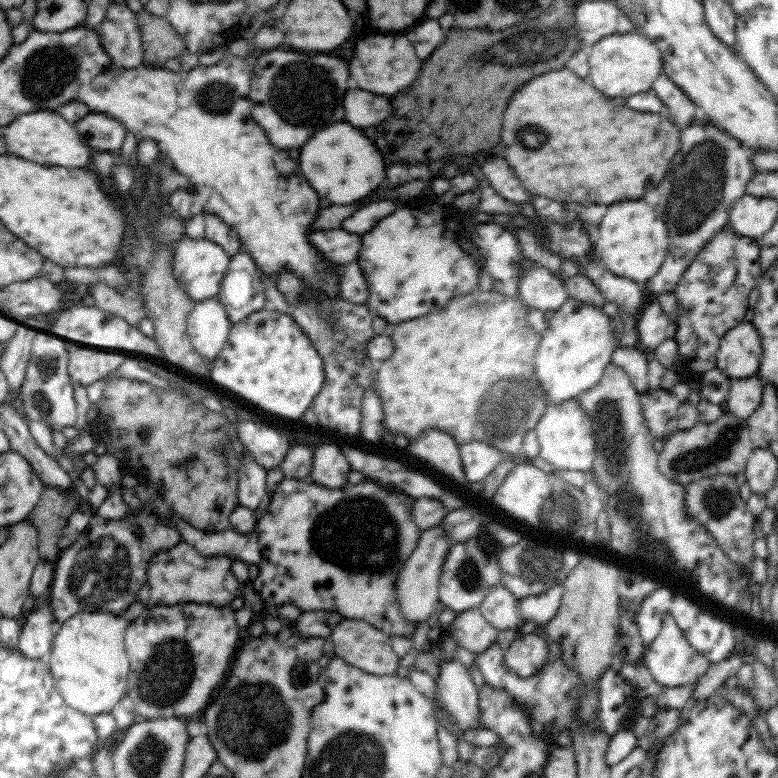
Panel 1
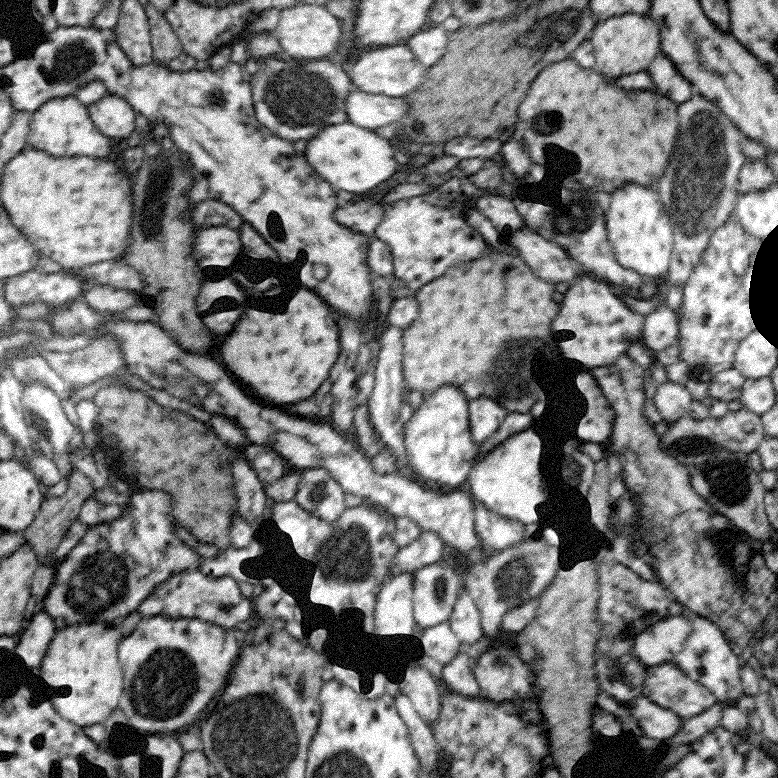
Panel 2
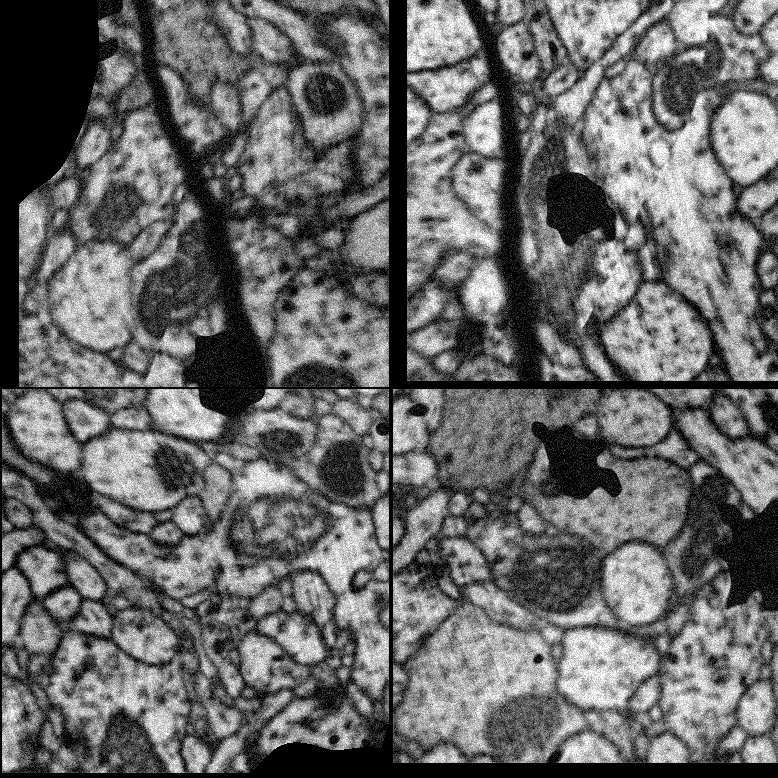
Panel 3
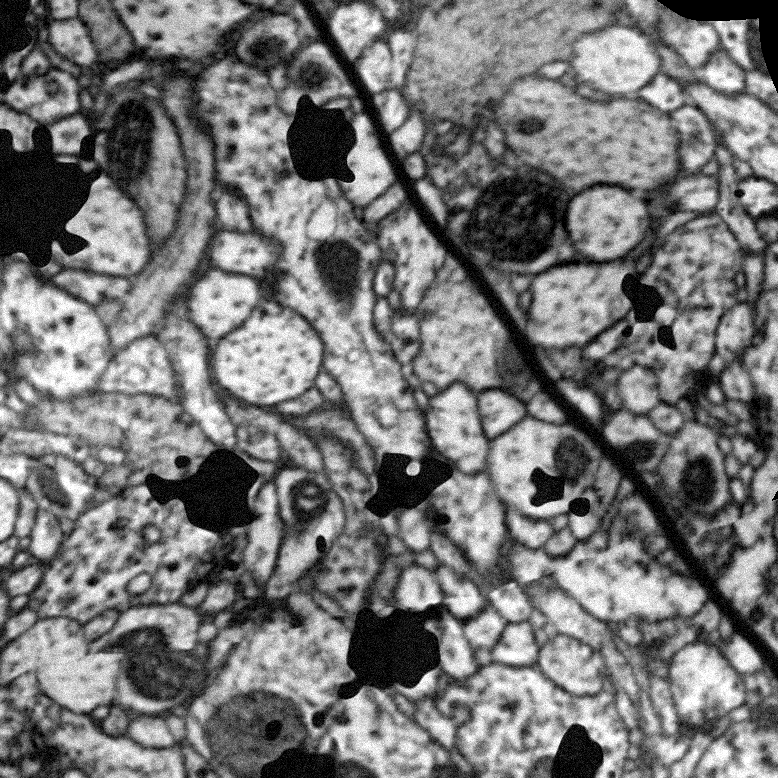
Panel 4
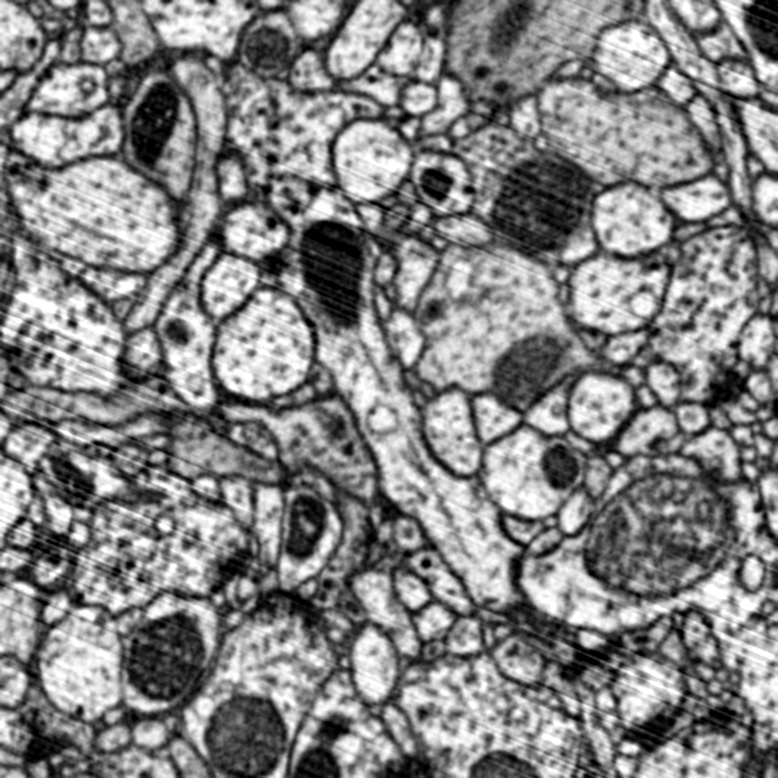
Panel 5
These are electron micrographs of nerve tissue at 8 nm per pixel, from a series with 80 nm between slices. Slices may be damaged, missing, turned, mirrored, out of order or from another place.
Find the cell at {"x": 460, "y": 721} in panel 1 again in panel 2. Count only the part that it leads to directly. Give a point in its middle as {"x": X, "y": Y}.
{"x": 424, "y": 692}

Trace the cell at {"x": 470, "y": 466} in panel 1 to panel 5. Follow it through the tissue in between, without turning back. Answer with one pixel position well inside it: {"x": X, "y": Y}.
{"x": 495, "y": 418}

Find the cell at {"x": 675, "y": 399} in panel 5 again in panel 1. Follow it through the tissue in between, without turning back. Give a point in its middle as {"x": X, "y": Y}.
{"x": 662, "y": 409}

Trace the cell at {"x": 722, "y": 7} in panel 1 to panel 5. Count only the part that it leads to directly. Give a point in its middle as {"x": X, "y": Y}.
{"x": 738, "y": 78}

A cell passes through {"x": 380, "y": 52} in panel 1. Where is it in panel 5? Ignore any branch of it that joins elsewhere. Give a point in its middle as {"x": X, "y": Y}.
{"x": 403, "y": 51}

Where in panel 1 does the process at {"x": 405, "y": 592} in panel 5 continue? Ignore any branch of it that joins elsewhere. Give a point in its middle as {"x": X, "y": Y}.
{"x": 470, "y": 569}

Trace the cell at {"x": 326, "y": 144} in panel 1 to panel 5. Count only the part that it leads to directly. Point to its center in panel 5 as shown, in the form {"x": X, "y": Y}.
{"x": 371, "y": 159}

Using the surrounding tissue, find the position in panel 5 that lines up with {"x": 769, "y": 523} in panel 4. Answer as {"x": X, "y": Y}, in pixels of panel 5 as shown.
{"x": 752, "y": 518}

